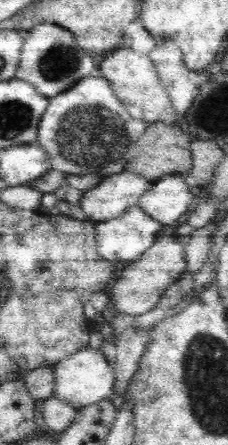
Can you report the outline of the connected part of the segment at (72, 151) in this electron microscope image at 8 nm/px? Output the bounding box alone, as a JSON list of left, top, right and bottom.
[36,76,149,179]

